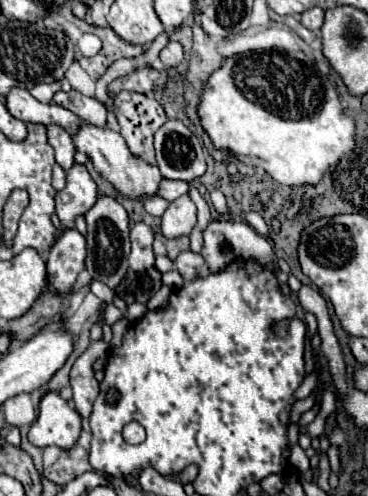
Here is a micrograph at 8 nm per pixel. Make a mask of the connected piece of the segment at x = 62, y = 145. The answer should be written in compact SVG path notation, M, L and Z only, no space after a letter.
M57 124L47 126L47 132L49 132L49 144L55 150L55 160L67 172L75 164L75 160L73 160L73 156L75 156L73 140L71 140L69 132L65 128L57 126Z

